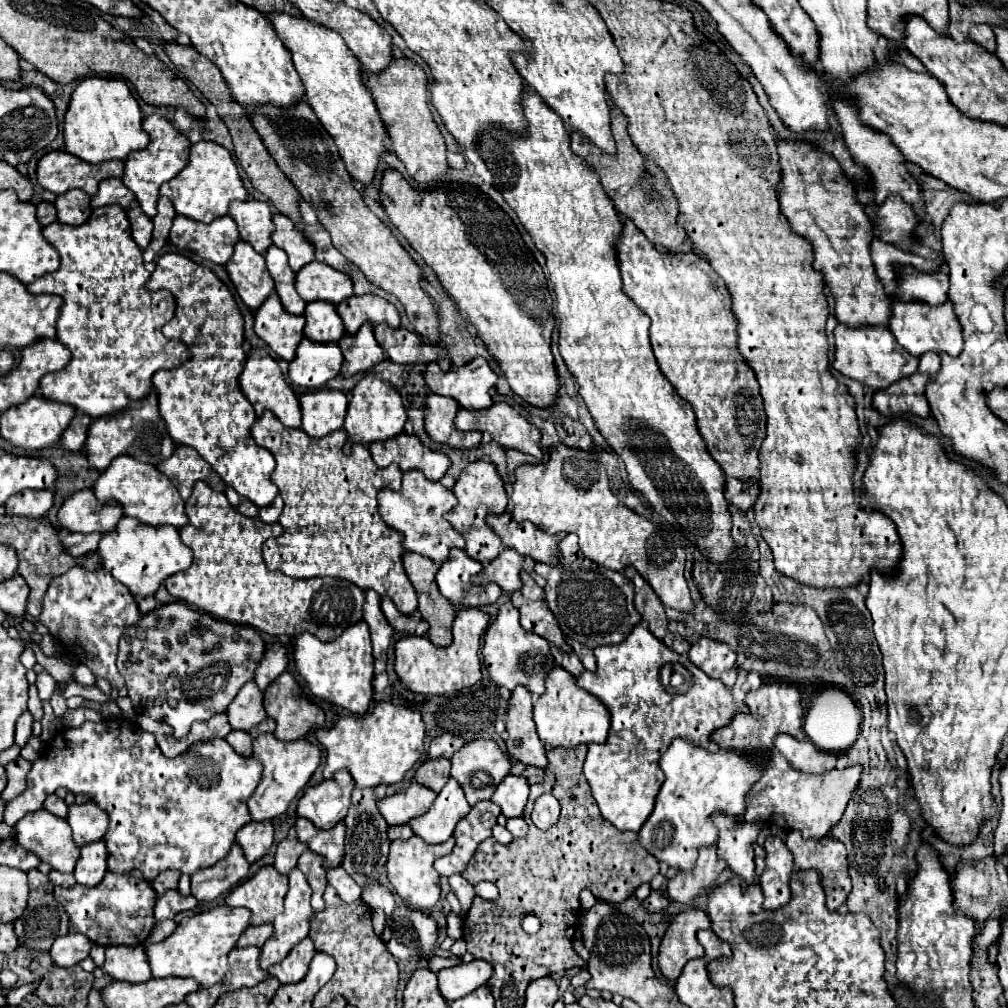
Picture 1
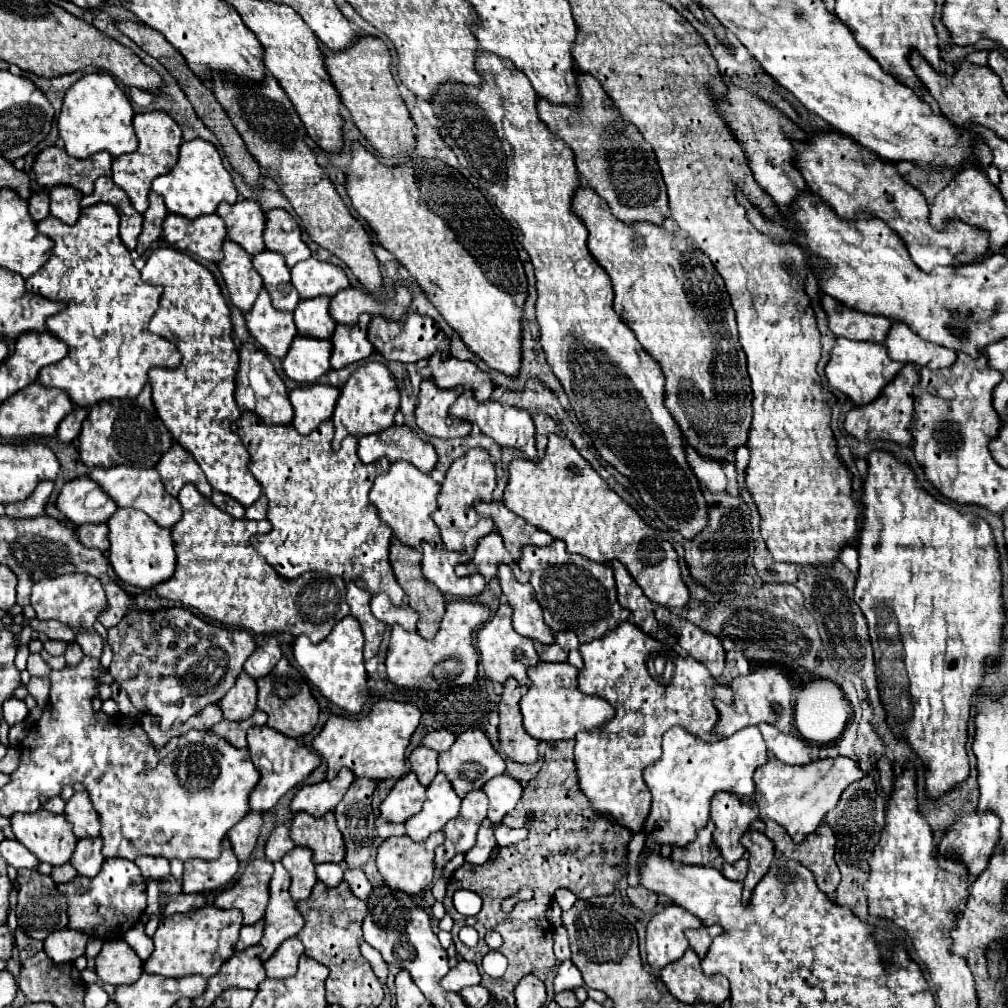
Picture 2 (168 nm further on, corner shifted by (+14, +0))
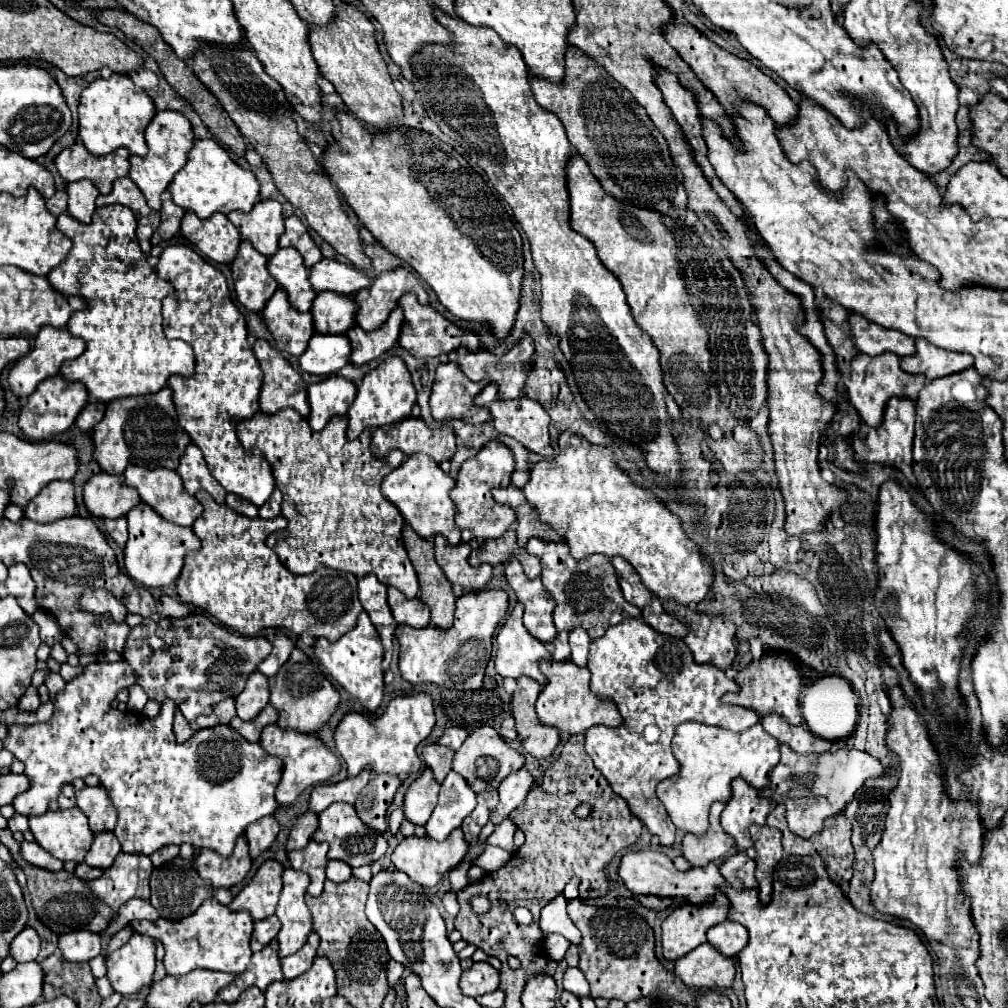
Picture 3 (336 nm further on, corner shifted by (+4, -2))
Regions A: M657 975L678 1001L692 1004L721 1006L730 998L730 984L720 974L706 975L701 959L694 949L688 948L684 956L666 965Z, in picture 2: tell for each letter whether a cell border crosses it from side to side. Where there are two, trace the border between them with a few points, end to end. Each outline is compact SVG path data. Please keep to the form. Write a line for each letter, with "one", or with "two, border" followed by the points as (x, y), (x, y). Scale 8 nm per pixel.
A: one

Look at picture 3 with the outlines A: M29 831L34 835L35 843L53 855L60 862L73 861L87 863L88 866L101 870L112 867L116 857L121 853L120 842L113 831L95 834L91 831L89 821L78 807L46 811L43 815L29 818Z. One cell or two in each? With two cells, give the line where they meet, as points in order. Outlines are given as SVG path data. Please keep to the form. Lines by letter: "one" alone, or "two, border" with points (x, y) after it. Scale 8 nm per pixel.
A: two, border (95, 834), (83, 858), (84, 861)

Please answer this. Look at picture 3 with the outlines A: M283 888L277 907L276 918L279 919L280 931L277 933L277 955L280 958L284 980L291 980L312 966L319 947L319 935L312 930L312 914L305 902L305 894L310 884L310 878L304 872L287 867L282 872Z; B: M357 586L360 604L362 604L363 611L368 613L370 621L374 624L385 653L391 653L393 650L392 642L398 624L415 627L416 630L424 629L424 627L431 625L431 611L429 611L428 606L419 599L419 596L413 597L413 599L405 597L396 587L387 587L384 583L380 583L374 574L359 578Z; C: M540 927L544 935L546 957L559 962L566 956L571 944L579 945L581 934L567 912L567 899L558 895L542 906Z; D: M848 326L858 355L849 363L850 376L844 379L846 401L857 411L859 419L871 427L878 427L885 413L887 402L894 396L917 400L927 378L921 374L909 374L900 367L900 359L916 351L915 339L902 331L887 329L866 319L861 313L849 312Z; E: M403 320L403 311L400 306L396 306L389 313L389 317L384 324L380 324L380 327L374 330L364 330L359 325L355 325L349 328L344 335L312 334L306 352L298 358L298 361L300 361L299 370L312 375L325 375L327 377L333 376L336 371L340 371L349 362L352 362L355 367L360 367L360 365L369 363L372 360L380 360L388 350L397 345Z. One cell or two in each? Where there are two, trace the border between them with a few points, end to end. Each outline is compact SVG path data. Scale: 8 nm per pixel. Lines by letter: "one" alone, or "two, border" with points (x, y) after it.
A: two, border (311, 929), (302, 946), (291, 954), (280, 958)
B: two, border (387, 587), (386, 602), (388, 609), (398, 623)
C: two, border (544, 937), (550, 932), (557, 932), (562, 934), (571, 943)
D: two, border (859, 352), (875, 355), (891, 351), (900, 358)
E: two, border (345, 333), (350, 344), (349, 361)

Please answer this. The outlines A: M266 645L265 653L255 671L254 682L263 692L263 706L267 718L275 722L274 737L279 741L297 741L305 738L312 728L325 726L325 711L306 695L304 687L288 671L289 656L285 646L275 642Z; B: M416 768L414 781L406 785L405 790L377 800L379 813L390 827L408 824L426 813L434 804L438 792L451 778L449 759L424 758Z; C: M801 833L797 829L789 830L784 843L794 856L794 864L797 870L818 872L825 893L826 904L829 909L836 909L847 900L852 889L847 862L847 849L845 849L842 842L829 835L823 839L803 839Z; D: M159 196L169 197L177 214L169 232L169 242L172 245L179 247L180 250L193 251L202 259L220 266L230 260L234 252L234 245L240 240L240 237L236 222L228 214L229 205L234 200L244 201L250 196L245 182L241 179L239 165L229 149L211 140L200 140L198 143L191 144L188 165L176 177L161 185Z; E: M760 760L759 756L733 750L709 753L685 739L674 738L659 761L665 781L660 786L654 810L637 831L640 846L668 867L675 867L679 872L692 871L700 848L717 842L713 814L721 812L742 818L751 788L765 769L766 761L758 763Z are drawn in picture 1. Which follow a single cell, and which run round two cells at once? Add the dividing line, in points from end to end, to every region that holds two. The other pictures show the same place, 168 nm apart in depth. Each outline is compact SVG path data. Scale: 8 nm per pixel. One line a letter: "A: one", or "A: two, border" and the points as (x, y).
A: two, border (286, 671), (282, 672), (262, 691)
B: two, border (414, 782), (427, 786), (437, 793)
C: one
D: two, border (227, 214), (217, 216), (206, 223), (199, 222), (188, 216), (177, 215)
E: one

